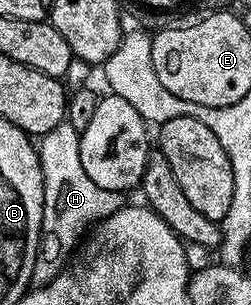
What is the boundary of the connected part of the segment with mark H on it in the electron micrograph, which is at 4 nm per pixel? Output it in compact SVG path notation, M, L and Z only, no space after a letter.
M63 121L56 125L56 129L41 136L36 143L44 181L44 209L36 261L32 265L31 288L51 283L66 266L71 258L70 250L79 246L88 228L99 219L106 219L116 213L124 205L123 192L100 189L100 185L96 185L96 181L84 173L84 165L80 165L79 134L70 123Z

